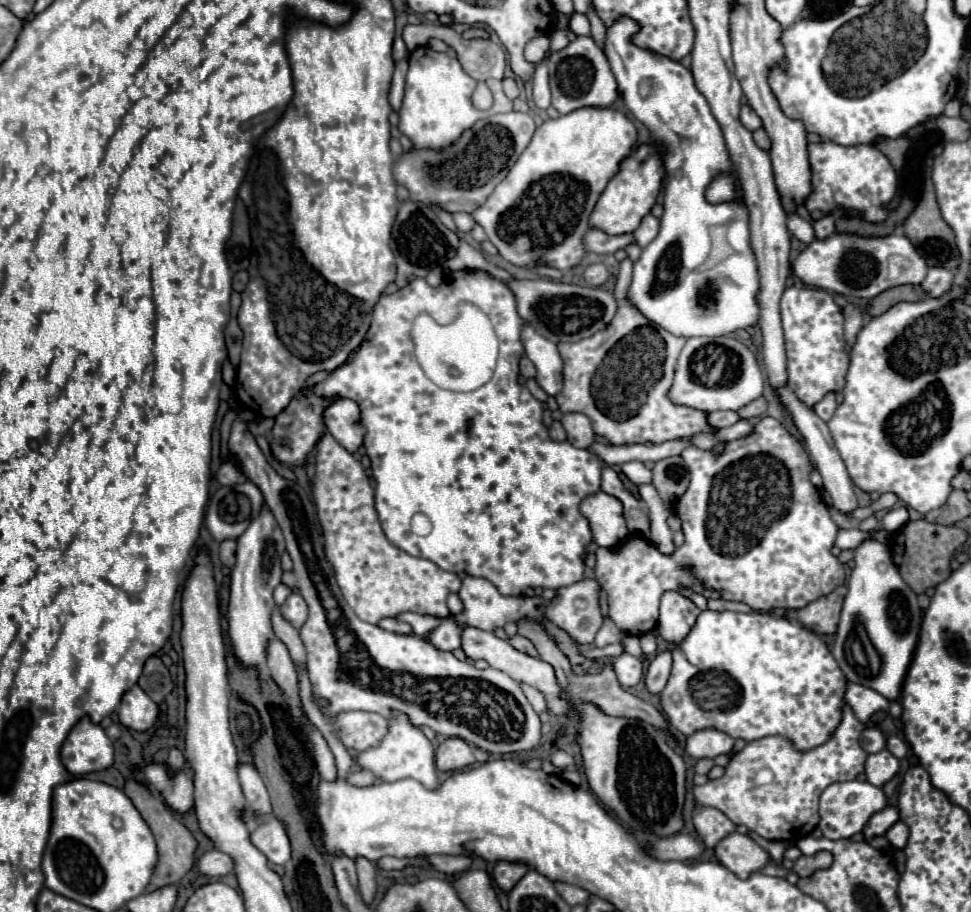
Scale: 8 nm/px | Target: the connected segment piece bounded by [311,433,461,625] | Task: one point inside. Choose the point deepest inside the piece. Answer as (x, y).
(378, 580)

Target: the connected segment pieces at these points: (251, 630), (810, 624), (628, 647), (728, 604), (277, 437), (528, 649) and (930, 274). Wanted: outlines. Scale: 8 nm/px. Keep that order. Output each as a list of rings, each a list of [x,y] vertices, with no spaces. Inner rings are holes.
[[[261,507],[259,515],[251,521],[247,531],[237,539],[237,563],[231,573],[231,599],[229,599],[229,637],[233,641],[235,657],[245,667],[259,667],[265,663],[267,641],[273,639],[271,613],[275,607],[273,589],[281,583],[281,555],[285,553],[285,541],[281,527],[277,525],[271,509]]]
[[[841,585],[833,593],[819,597],[817,601],[809,603],[803,609],[771,609],[769,613],[777,615],[777,617],[789,617],[793,621],[799,621],[803,627],[807,627],[819,635],[831,635],[837,631],[845,593],[847,593],[847,587]]]
[[[627,635],[627,637],[623,639],[623,647],[625,647],[625,651],[629,651],[631,655],[635,655],[637,659],[645,659],[645,655],[643,655],[643,651],[641,651],[641,647],[639,647],[639,641],[637,641],[637,637],[633,637],[633,635]]]
[[[709,599],[709,609],[711,611],[743,611],[743,613],[749,613],[753,611],[749,605],[745,603],[733,603],[733,601],[725,601],[725,599]]]
[[[305,391],[305,393],[299,393],[297,397],[293,397],[289,407],[281,415],[277,415],[275,427],[273,427],[273,439],[269,443],[271,443],[273,455],[281,463],[301,465],[305,461],[305,457],[311,453],[317,439],[325,431],[325,427],[323,427],[323,409],[333,401],[335,399],[319,399],[315,393]],[[289,409],[291,409],[291,413],[289,413]]]
[[[513,635],[513,637],[509,637],[507,639],[517,651],[523,651],[523,653],[527,653],[527,655],[533,655],[533,657],[539,657],[539,653],[537,653],[537,649],[535,649],[535,645],[527,639],[527,637],[521,637],[521,635]]]
[[[931,267],[927,271],[927,277],[923,279],[921,287],[927,293],[927,297],[941,297],[951,289],[953,283],[953,273],[943,269],[943,267]]]

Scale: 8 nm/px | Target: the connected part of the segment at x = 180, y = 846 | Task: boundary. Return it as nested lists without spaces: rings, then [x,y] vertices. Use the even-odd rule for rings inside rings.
[[[127,779],[123,791],[135,803],[135,807],[139,809],[139,813],[143,815],[143,819],[151,827],[151,831],[155,835],[155,841],[157,841],[157,855],[159,855],[159,859],[157,859],[157,865],[153,869],[151,881],[147,885],[147,891],[155,891],[159,887],[165,887],[165,885],[171,885],[171,883],[179,883],[183,879],[183,875],[193,867],[193,855],[195,855],[197,841],[193,839],[189,829],[179,819],[173,817],[169,807],[157,795],[151,793],[151,789],[147,785],[143,785],[143,783],[135,781],[135,779]]]

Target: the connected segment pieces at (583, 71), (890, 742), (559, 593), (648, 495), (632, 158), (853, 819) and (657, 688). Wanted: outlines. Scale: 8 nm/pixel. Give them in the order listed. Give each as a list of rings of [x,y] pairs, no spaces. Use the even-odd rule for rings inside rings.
[[[581,35],[575,41],[571,41],[565,49],[551,53],[549,87],[551,87],[551,95],[553,95],[553,107],[561,115],[567,115],[567,113],[571,113],[579,107],[587,107],[587,105],[611,107],[615,103],[615,99],[619,97],[617,81],[605,59],[605,53],[589,35]]]
[[[891,735],[891,737],[887,737],[887,751],[891,751],[897,759],[903,759],[905,753],[907,753],[907,745],[905,745],[903,739]]]
[[[581,579],[581,581],[573,583],[573,585],[559,587],[555,591],[555,597],[547,605],[545,615],[553,625],[567,631],[569,637],[575,643],[579,643],[579,645],[593,643],[599,627],[603,625],[603,615],[601,615],[601,609],[599,609],[599,593],[601,593],[601,585],[595,579]]]
[[[639,485],[639,493],[649,509],[649,537],[659,551],[669,555],[675,549],[673,531],[667,525],[669,511],[667,507],[663,507],[663,501],[659,499],[659,493],[655,491],[653,485]]]
[[[641,145],[637,147],[623,163],[619,169],[619,175],[615,175],[615,179],[611,179],[611,183],[607,185],[607,189],[603,191],[603,195],[599,197],[591,219],[589,219],[589,227],[593,229],[601,229],[607,235],[625,235],[625,233],[633,233],[641,219],[651,211],[651,207],[655,205],[655,199],[661,191],[663,185],[663,161],[661,155],[657,151],[655,145]]]
[[[843,781],[843,783],[833,783],[831,787],[827,787],[821,795],[821,807],[819,807],[819,815],[821,815],[821,821],[819,821],[819,829],[823,833],[825,839],[849,839],[853,837],[855,833],[861,833],[863,825],[867,823],[867,819],[885,809],[887,805],[887,799],[885,799],[885,793],[881,787],[875,787],[867,781]]]
[[[663,651],[649,663],[649,669],[645,675],[647,691],[653,695],[659,695],[665,689],[669,675],[671,675],[671,651]]]

